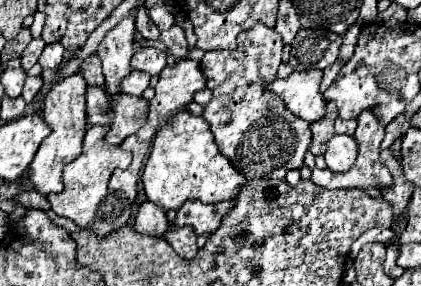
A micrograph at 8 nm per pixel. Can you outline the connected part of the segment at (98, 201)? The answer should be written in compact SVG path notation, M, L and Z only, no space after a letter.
M107 126L87 128L83 138L83 152L63 168L63 184L65 184L63 192L47 196L51 210L57 216L65 216L73 220L81 230L95 232L95 236L99 238L105 238L111 232L125 226L133 212L133 204L129 200L119 200L119 196L107 188L107 182L113 170L129 166L131 152L123 150L121 146L105 144L103 140L105 132L107 132Z

